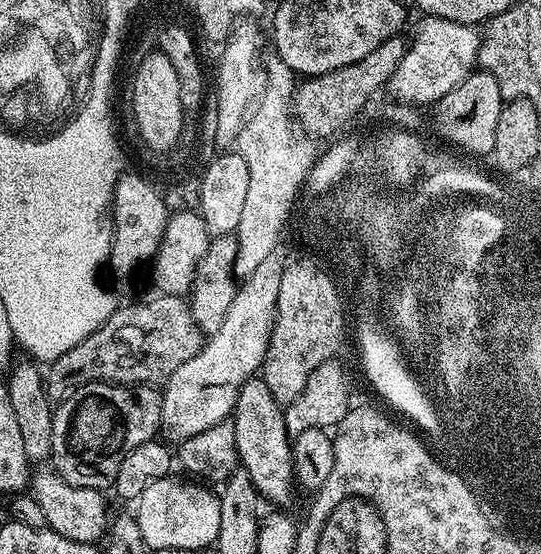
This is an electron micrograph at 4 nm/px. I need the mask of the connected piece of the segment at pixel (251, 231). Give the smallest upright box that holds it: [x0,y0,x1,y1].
[234,60,316,280]

